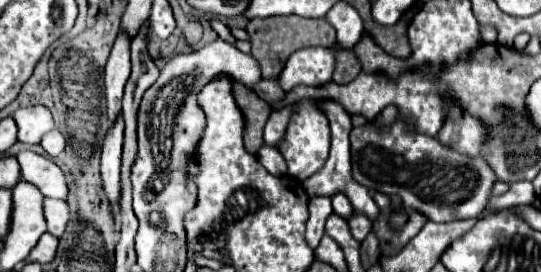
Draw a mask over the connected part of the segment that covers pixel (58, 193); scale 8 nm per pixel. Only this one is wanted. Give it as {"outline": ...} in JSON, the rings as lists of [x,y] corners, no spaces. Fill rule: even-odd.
{"outline":[[[19,152],[17,162],[21,166],[21,180],[31,182],[39,188],[45,198],[67,198],[67,184],[61,168],[53,164],[47,156],[39,156],[35,152]]]}

